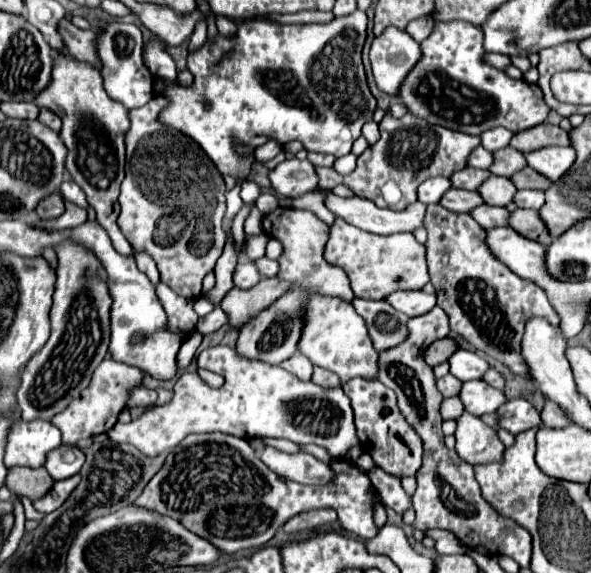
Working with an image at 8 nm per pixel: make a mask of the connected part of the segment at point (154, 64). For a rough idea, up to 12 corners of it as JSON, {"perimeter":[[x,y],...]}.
{"perimeter":[[161,43],[147,47],[147,67],[155,77],[175,79],[175,63]]}

